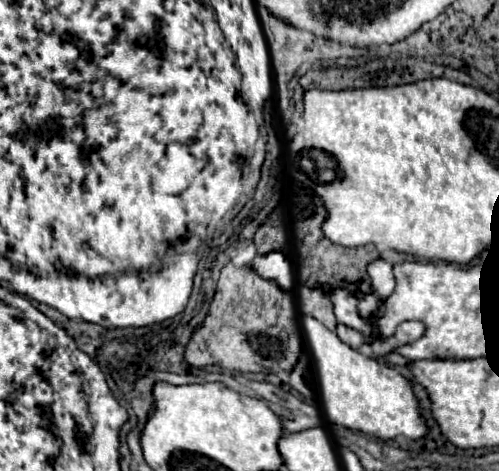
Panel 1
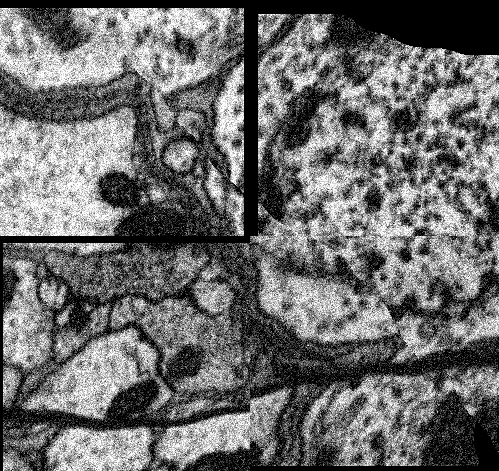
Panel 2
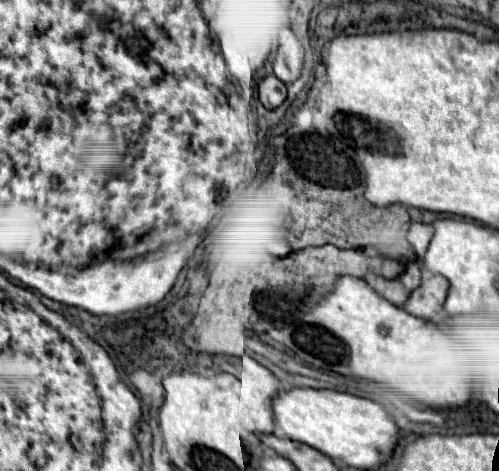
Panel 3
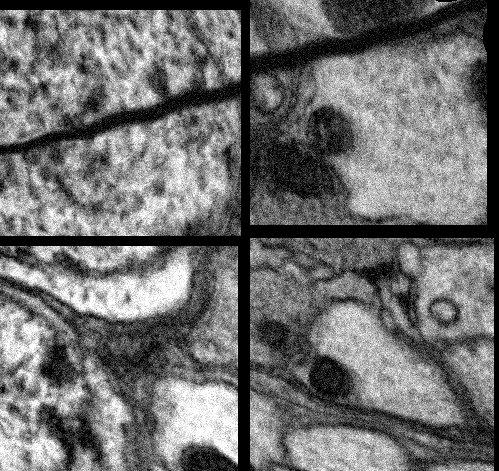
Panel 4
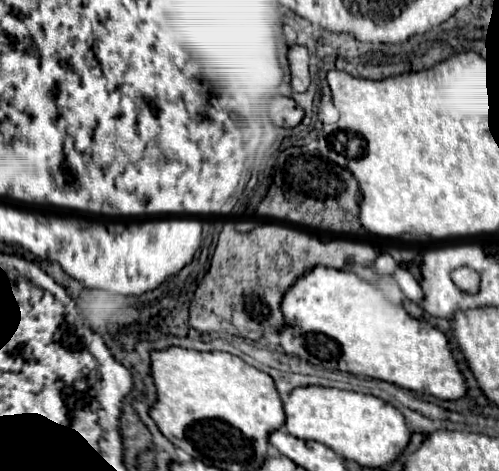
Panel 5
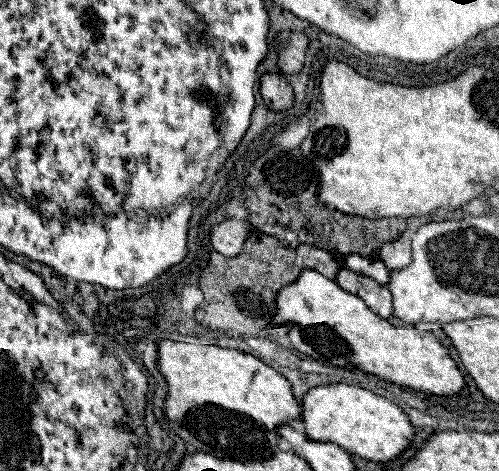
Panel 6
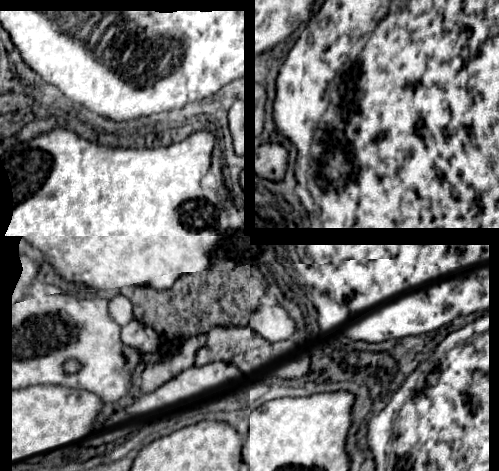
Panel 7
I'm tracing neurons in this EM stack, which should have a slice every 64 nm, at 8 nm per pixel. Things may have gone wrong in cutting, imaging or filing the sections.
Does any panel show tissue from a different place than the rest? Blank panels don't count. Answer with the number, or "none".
none

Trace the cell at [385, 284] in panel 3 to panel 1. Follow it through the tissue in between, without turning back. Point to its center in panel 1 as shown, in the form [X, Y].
[351, 338]

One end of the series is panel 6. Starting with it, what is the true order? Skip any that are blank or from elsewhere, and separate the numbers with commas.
6, 2, 7, 5, 4, 1, 3

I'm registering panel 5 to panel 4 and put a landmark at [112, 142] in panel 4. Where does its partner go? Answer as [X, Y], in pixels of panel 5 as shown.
[120, 128]

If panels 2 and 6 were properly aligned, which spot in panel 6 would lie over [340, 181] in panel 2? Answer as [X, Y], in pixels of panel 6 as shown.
[155, 90]

